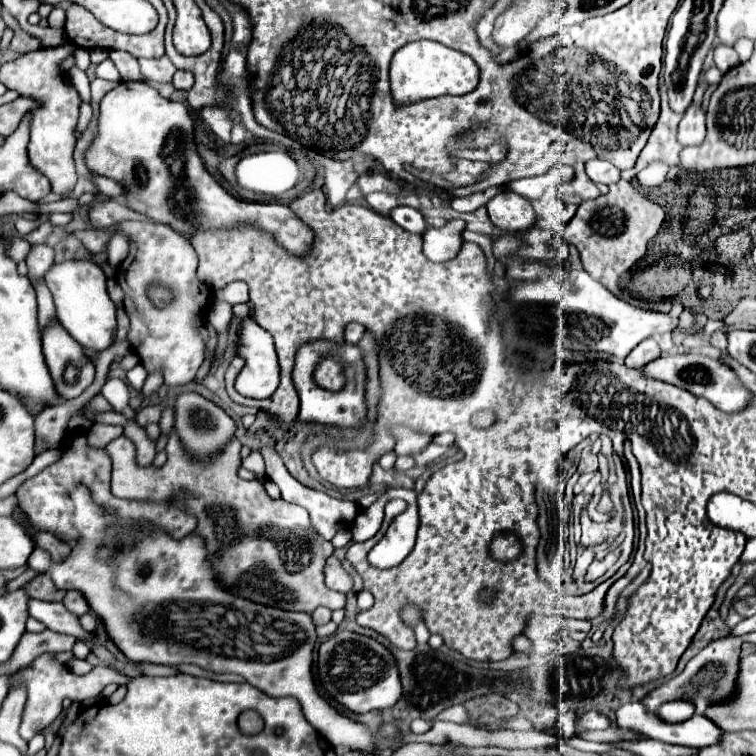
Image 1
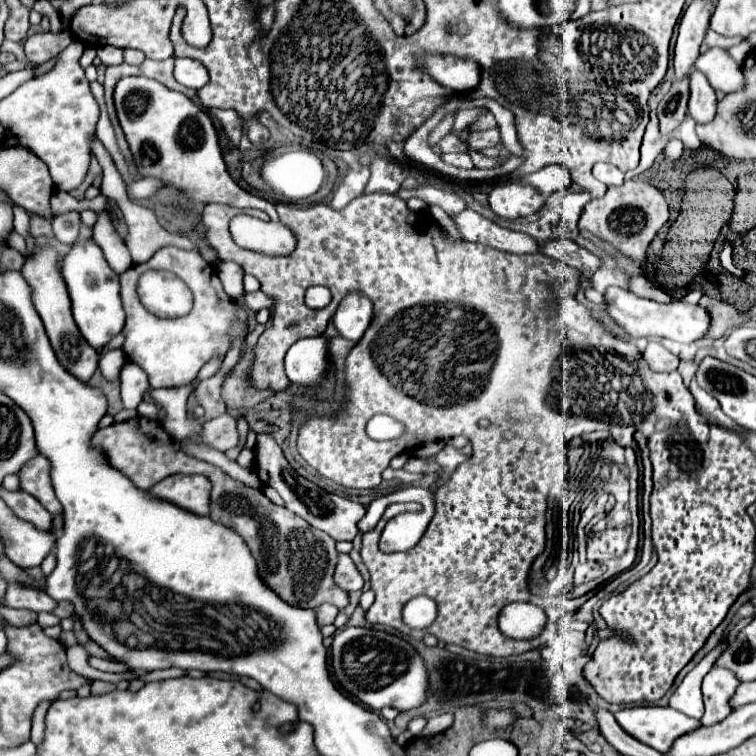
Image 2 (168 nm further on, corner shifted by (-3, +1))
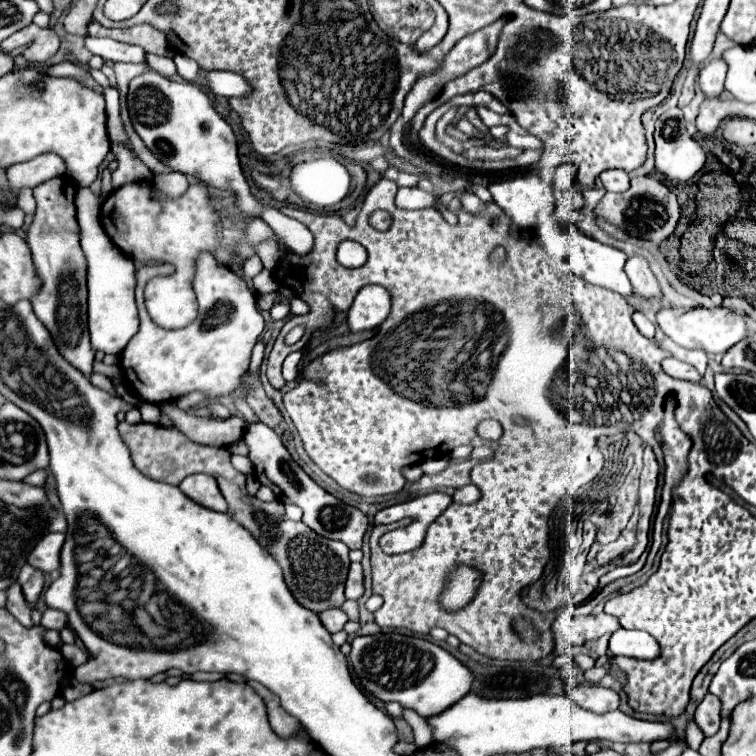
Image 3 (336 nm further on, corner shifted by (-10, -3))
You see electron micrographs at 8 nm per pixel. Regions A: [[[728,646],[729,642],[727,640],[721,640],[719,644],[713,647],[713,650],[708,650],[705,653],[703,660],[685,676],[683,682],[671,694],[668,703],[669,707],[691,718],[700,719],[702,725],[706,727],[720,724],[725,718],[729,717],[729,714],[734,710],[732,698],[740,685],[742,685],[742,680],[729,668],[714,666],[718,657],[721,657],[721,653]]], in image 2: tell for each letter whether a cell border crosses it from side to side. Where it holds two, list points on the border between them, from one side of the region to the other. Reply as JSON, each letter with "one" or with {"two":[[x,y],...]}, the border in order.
{"A":{"two":[[714,667],[703,677],[701,682],[703,702],[701,718]]}}

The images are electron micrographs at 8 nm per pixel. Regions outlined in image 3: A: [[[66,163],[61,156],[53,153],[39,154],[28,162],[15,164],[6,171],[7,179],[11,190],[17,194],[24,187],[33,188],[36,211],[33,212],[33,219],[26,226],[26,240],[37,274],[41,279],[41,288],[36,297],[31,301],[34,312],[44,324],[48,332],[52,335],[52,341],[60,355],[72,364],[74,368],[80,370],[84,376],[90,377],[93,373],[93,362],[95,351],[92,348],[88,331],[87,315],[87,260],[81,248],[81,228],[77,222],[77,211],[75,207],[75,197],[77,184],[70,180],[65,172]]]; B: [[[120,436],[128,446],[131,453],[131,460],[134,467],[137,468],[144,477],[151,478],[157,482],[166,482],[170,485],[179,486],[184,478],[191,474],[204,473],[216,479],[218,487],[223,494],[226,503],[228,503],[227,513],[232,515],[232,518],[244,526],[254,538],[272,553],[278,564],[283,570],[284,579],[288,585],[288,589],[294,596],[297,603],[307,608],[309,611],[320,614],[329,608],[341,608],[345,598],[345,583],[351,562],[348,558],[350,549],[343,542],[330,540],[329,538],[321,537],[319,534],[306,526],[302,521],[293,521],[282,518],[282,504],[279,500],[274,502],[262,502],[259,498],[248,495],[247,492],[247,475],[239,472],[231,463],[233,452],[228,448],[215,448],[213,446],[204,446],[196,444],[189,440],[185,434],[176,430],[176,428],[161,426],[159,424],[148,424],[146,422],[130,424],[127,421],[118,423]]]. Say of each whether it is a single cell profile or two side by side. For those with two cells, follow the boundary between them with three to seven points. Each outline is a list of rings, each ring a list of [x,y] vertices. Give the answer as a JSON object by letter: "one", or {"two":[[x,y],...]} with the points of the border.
{"A":{"two":[[64,175],[50,177],[33,189]]},"B":"one"}

